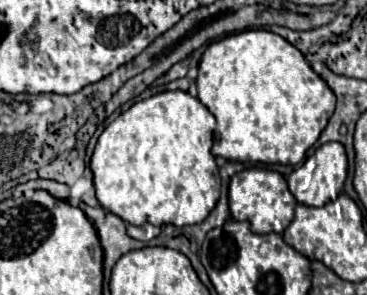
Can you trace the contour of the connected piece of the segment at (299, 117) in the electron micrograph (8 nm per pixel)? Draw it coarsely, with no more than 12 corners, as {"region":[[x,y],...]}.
{"region":[[244,30],[202,54],[212,154],[298,164],[334,92],[298,48]]}

